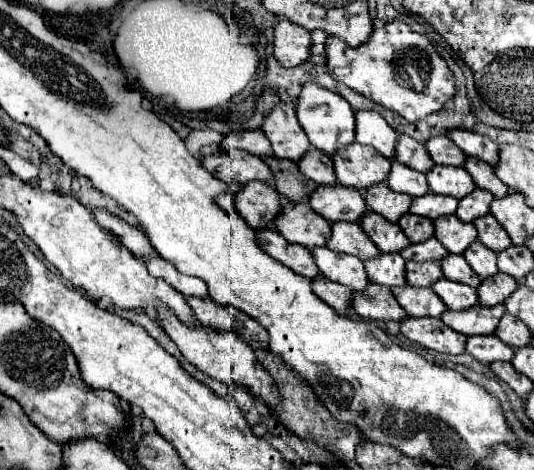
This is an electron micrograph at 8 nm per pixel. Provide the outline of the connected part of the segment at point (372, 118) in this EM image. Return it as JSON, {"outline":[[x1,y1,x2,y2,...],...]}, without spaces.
{"outline":[[355,111,355,141,375,147,383,157,395,159,397,133,377,111]]}

